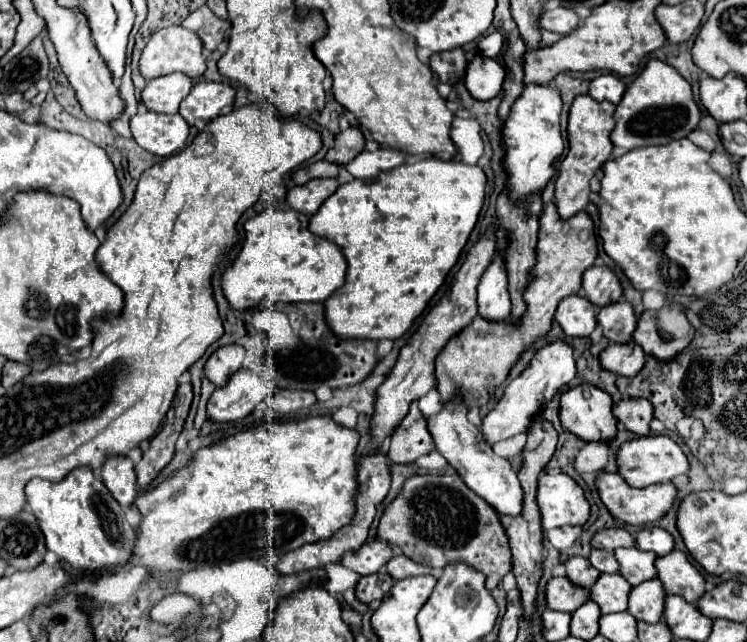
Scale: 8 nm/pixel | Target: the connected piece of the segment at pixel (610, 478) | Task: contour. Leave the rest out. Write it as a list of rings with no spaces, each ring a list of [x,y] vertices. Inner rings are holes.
[[[601,472],[595,480],[599,496],[603,500],[603,504],[609,508],[609,512],[615,516],[617,522],[625,522],[625,524],[649,524],[649,522],[657,522],[651,518],[663,518],[675,504],[677,500],[677,488],[667,482],[667,484],[657,484],[657,486],[647,486],[647,488],[633,488],[629,486],[619,474],[609,474],[609,472]]]

